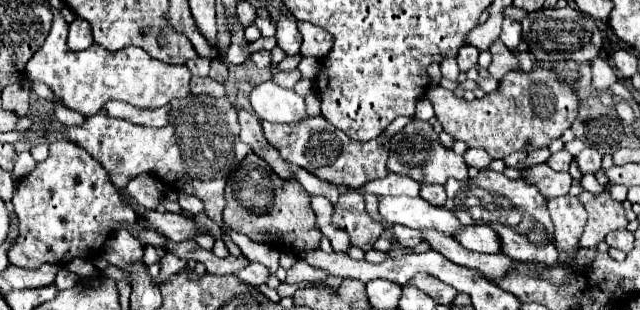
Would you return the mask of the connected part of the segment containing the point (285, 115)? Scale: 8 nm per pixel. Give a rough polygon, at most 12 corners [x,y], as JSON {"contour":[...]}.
{"contour":[[272,81],[250,93],[256,115],[270,123],[298,123],[306,101]]}

